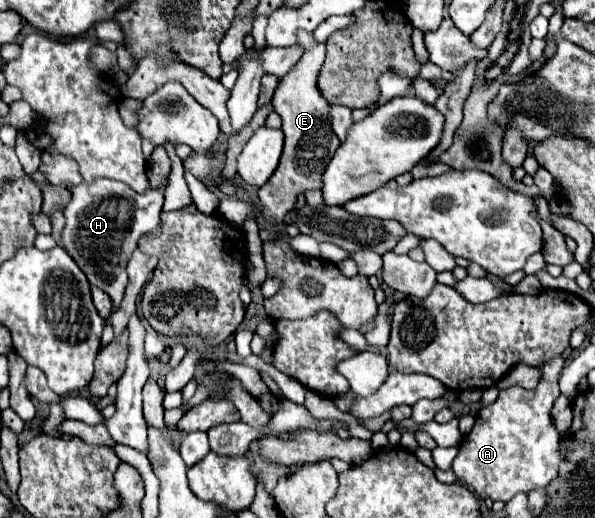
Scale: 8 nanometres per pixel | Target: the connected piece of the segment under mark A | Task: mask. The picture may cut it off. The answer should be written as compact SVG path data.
M563 356L547 358L547 362L539 366L541 380L535 390L525 390L521 386L499 390L497 400L477 412L473 430L459 444L453 472L457 480L469 486L479 498L509 502L517 492L529 494L557 478L563 458L559 454L559 432L553 424L551 408L561 394L558 380L563 366Z

